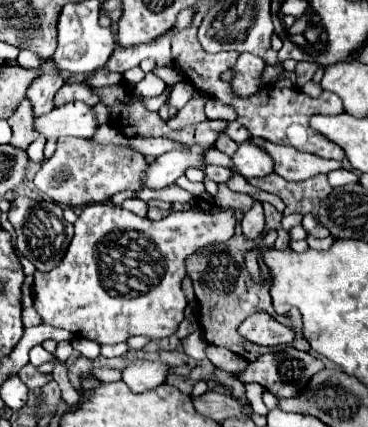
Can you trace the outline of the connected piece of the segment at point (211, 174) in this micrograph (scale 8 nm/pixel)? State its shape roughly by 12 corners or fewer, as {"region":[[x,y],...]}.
{"region":[[207,165],[205,175],[215,183],[225,183],[231,171],[221,165]]}

